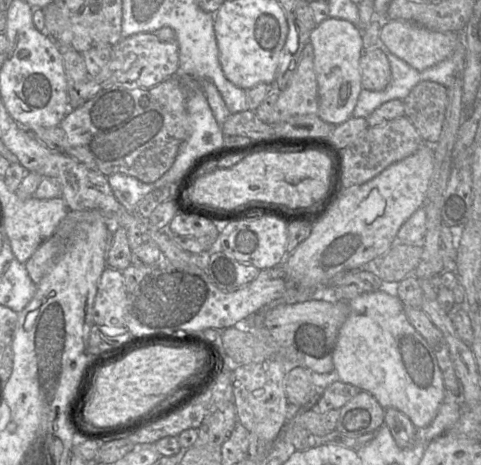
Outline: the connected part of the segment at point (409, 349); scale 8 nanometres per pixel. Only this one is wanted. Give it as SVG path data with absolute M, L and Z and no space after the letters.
M383 291L363 293L348 301L349 314L341 325L332 353L334 370L343 383L370 393L384 408L395 408L409 417L418 429L429 426L445 397L443 375L435 353L408 320L398 296Z

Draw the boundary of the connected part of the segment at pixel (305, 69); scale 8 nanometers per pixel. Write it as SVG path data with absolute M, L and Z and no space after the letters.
M308 42L300 57L299 65L286 89L278 93L278 100L266 120L272 125L292 117L317 114L318 84L314 71L313 46Z

